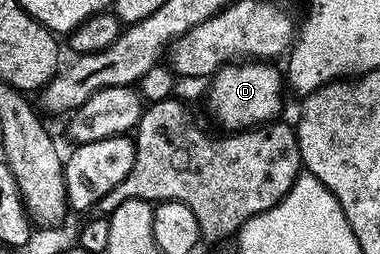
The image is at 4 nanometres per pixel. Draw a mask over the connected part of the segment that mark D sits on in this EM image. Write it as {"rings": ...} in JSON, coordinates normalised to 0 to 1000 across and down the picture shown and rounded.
{"rings":[[[666,228],[639,232],[634,244],[587,252],[561,299],[550,303],[550,346],[537,382],[537,406],[553,421],[563,472],[584,512],[634,512],[666,504],[724,469],[721,457],[742,425],[742,331],[747,346],[747,299],[739,280],[721,272],[718,248]]]}

